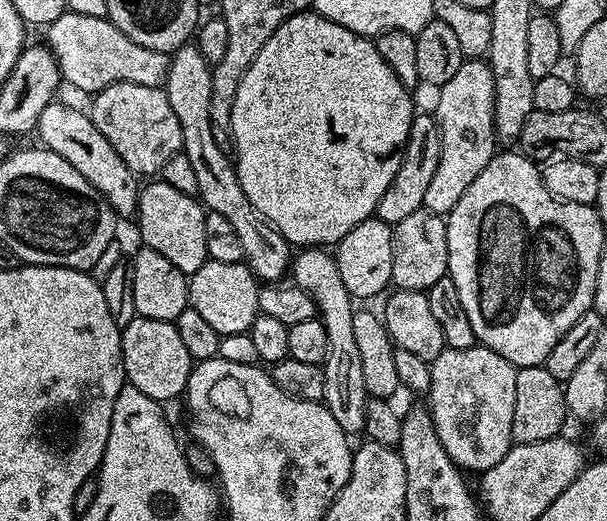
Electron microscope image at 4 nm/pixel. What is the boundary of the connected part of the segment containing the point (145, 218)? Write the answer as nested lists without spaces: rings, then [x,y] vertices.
[[[151,179],[139,190],[139,208],[137,222],[139,233],[143,236],[142,244],[148,249],[157,251],[173,263],[185,274],[192,274],[208,261],[205,247],[205,219],[207,213],[204,206],[195,197],[185,195],[185,191],[177,191],[177,187],[169,187],[161,179]]]

